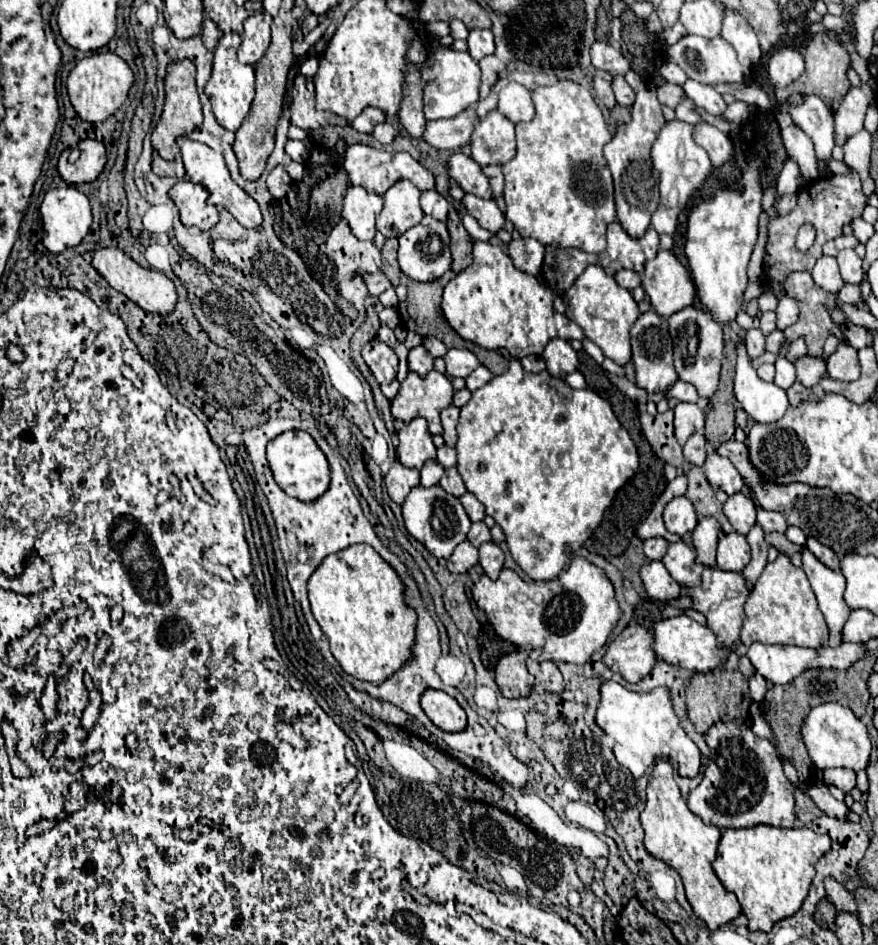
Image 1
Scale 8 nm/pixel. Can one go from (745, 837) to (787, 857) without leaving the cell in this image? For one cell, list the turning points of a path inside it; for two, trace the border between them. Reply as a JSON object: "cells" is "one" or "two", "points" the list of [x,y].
{"cells":"one","points":[[767,847]]}

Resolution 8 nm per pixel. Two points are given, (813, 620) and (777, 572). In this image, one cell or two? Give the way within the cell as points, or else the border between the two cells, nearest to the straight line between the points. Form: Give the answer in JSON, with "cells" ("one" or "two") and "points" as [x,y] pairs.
{"cells":"one","points":[[799,597]]}

